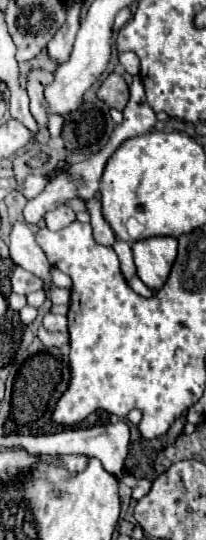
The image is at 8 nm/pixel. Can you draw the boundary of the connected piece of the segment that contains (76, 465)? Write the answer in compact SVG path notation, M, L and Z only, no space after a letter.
M49 456L49 458L61 460L73 474L81 472L81 470L85 468L85 464L87 464L87 458L85 458L85 456Z

